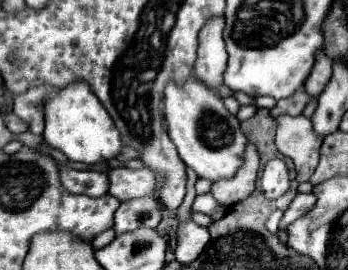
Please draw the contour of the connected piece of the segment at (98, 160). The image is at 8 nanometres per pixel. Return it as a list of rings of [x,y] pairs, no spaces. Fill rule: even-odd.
[[[80,81],[60,89],[52,99],[46,101],[44,111],[46,111],[46,129],[44,129],[46,143],[62,151],[70,161],[84,163],[88,167],[88,165],[104,165],[120,155],[124,147],[120,131],[116,129],[114,121],[102,107],[102,103]]]

